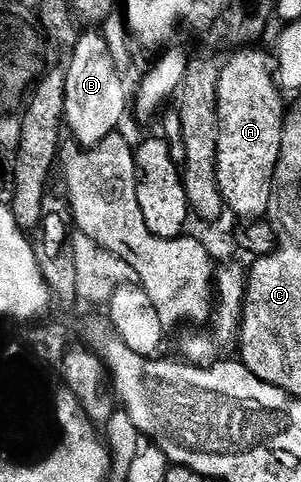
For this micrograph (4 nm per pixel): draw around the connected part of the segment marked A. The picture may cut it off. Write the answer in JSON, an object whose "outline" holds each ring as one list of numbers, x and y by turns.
{"outline":[[239,49,227,59,227,64,219,67,217,81,217,121,219,140,217,141,217,181,223,198,224,208,231,211,239,221,259,221,269,209,271,178,281,153,281,133,283,132,284,96,275,86,272,64,259,49]]}

